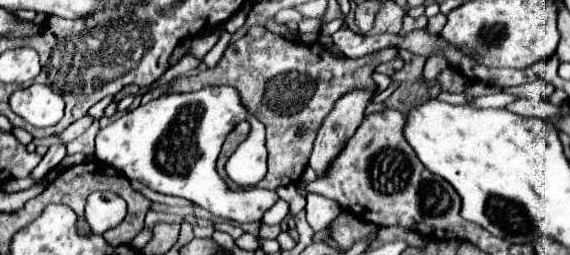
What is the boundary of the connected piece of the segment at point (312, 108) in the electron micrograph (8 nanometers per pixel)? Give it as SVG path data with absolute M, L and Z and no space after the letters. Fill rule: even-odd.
M252 27L246 37L230 45L220 59L220 63L204 73L194 77L178 79L170 91L198 91L206 85L232 85L242 97L244 109L262 119L266 125L266 143L268 143L268 175L262 179L262 189L276 189L280 185L296 183L304 169L308 167L314 139L322 127L326 115L334 109L336 101L356 89L378 91L378 85L372 79L372 71L398 55L398 49L382 49L360 59L338 59L328 53L320 43L304 45L284 41L282 37L262 29ZM250 49L266 49L250 55Z

